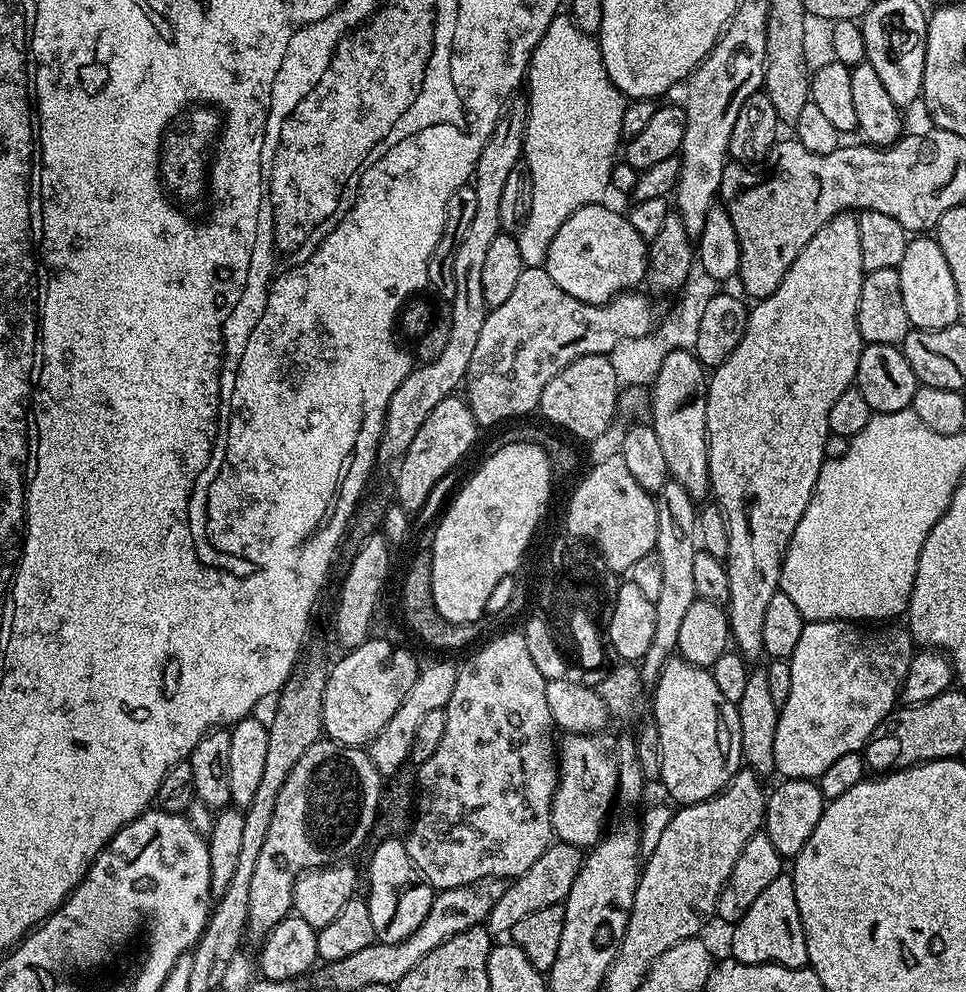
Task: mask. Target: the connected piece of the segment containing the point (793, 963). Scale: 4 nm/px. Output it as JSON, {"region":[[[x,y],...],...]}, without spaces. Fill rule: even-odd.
{"region":[[[781,874],[754,898],[750,910],[731,929],[731,959],[743,964],[781,964],[787,968],[807,965],[808,951],[802,918],[798,914],[798,902],[794,898],[794,882],[791,875]]]}

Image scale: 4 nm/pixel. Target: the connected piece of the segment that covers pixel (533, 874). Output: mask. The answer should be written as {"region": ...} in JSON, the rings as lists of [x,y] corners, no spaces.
{"region":[[[553,842],[521,876],[515,877],[509,883],[508,889],[498,898],[494,910],[490,910],[486,927],[489,933],[511,933],[512,927],[526,914],[534,914],[534,910],[543,910],[546,906],[563,904],[570,894],[570,886],[574,886],[574,878],[578,878],[578,870],[584,864],[585,853],[574,844]]]}

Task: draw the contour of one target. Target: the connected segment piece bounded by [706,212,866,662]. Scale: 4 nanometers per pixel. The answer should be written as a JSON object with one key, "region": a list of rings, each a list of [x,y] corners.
{"region":[[[839,212],[837,216],[830,218],[830,222],[826,222],[826,226],[822,226],[822,230],[818,230],[818,234],[814,234],[814,238],[810,238],[810,242],[806,242],[806,250],[802,250],[802,254],[798,254],[798,258],[794,258],[794,266],[790,266],[790,270],[786,270],[786,278],[782,278],[778,290],[764,300],[755,301],[751,305],[746,330],[742,334],[742,342],[738,342],[738,346],[734,346],[730,358],[722,361],[711,373],[708,380],[708,397],[706,398],[708,487],[715,503],[719,504],[720,509],[724,511],[724,517],[728,523],[728,533],[730,534],[730,550],[726,557],[726,567],[729,574],[729,596],[726,601],[726,611],[728,613],[730,640],[735,651],[739,652],[749,662],[756,662],[756,659],[761,659],[764,650],[762,646],[762,622],[766,618],[766,605],[770,603],[770,598],[774,598],[774,594],[779,589],[780,571],[788,543],[810,502],[812,491],[818,482],[820,468],[826,459],[830,435],[828,427],[830,410],[840,395],[847,388],[853,387],[856,378],[858,358],[865,345],[858,330],[858,298],[862,294],[862,282],[865,275],[862,266],[862,241],[858,239],[858,219],[852,212]]]}

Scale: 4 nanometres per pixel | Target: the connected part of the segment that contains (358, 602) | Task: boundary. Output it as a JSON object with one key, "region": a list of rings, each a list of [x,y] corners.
{"region":[[[375,534],[355,549],[356,557],[348,564],[348,573],[340,584],[340,597],[336,600],[336,636],[351,650],[369,639],[372,615],[381,603],[384,583],[388,580],[388,567],[392,564],[390,545],[383,535]]]}

